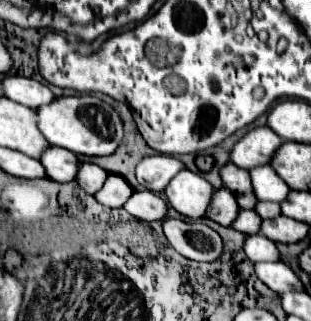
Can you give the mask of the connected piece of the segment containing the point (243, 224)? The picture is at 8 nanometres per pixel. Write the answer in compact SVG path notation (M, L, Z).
M241 210L237 222L233 222L233 228L245 234L259 234L261 232L261 216L255 210Z

